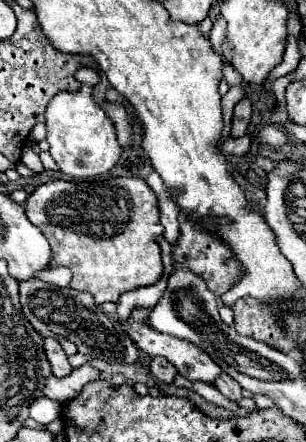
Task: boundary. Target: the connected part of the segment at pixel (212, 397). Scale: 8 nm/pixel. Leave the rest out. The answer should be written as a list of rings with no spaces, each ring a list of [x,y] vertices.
[[[176,376],[176,380],[174,380],[174,384],[176,386],[184,386],[184,388],[190,388],[190,390],[194,390],[194,392],[198,392],[202,398],[206,398],[208,402],[212,402],[212,404],[218,404],[218,406],[222,406],[222,408],[228,408],[228,410],[232,410],[232,412],[236,412],[236,410],[240,410],[234,402],[230,402],[230,400],[226,400],[212,384],[204,384],[204,382],[188,382],[184,376]]]

